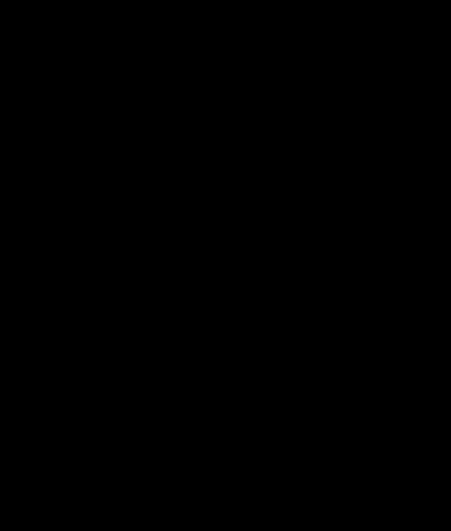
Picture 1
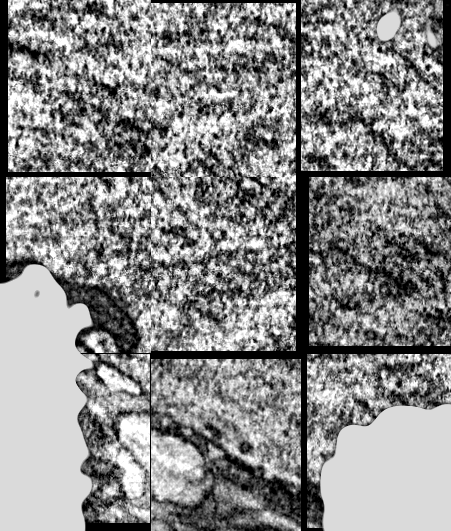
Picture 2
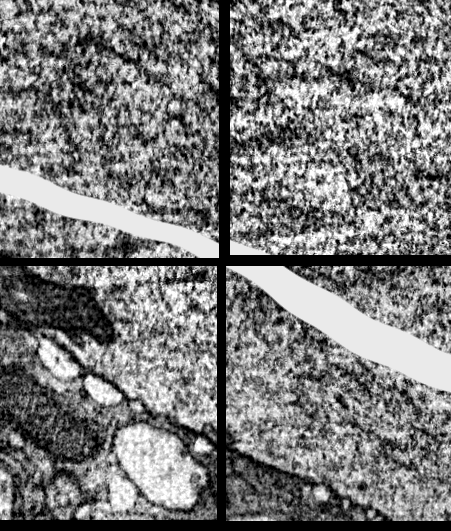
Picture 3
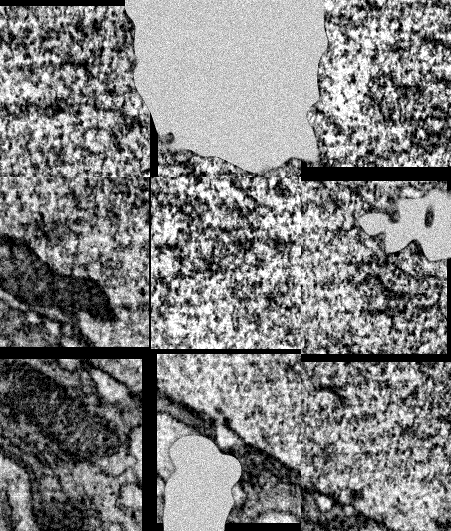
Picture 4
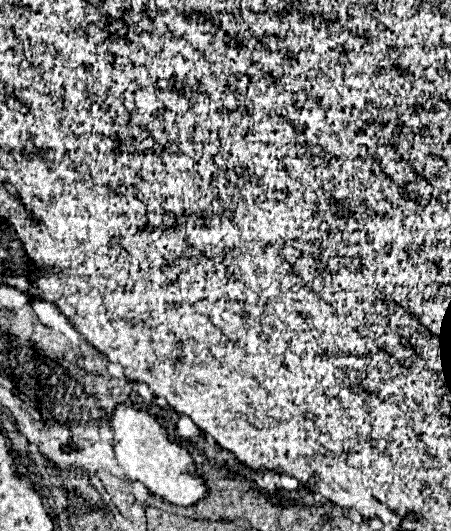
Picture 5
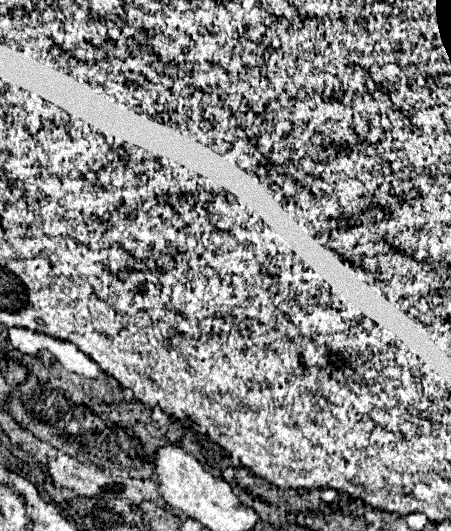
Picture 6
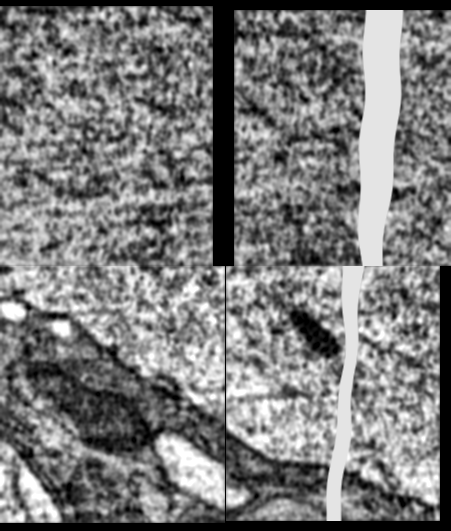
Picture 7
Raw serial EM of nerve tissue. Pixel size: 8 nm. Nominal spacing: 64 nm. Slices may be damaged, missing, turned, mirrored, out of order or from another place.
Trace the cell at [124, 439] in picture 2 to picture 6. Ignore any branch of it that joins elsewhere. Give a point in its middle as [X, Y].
[183, 483]

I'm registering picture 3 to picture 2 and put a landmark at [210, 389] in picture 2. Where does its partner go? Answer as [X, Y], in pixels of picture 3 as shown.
[195, 386]

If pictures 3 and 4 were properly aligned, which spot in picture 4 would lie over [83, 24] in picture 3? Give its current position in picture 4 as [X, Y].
[82, 54]

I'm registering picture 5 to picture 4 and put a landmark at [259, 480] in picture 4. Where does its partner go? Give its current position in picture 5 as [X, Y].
[213, 473]

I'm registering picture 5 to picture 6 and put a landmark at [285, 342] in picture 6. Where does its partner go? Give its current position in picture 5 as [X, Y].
[267, 326]

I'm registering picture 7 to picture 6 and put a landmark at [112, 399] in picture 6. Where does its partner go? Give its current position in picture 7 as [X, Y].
[99, 375]

